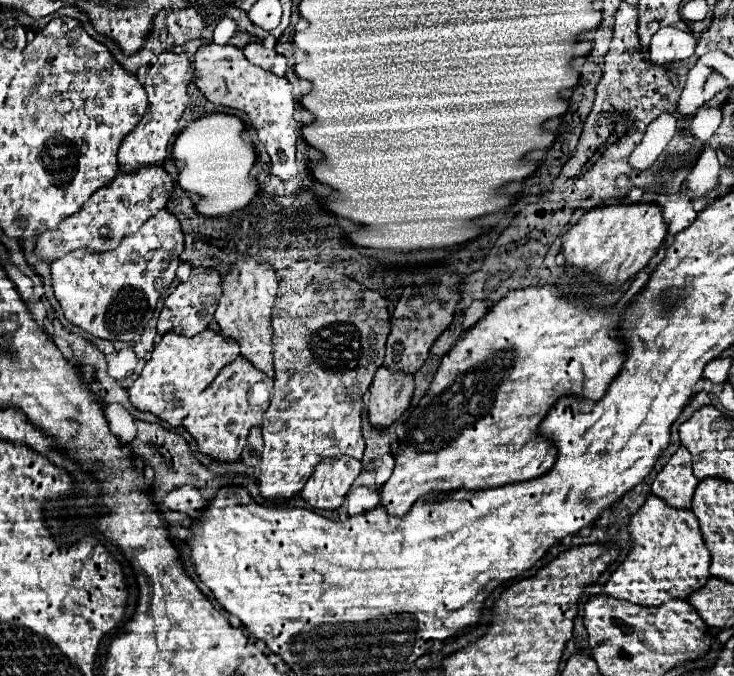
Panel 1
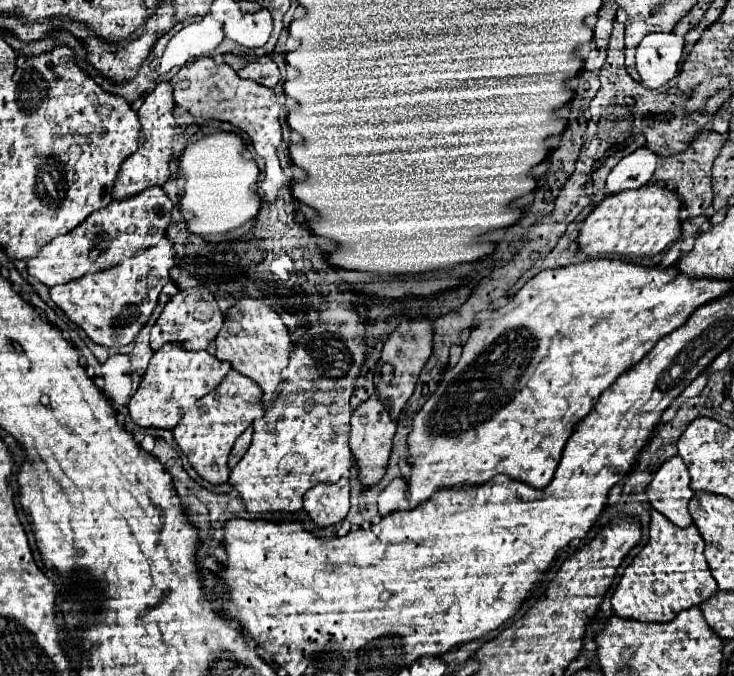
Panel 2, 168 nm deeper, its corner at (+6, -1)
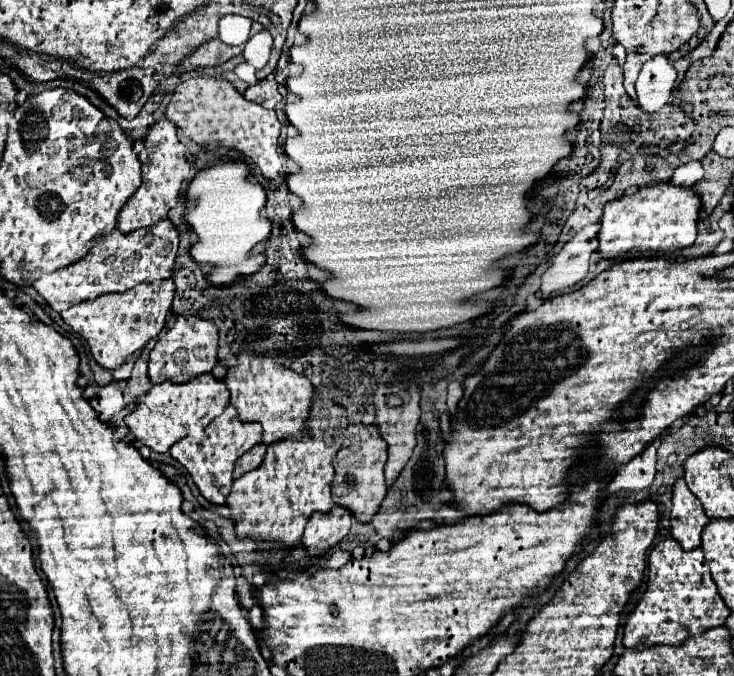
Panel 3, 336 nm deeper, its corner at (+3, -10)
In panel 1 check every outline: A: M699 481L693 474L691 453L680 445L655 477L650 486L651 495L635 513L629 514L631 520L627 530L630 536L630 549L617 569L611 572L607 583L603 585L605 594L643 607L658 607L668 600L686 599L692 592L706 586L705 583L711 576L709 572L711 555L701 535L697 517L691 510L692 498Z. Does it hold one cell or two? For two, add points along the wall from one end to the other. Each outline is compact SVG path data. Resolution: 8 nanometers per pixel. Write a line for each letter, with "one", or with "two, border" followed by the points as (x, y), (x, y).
A: two, border (651, 494), (660, 496), (667, 504), (674, 507), (690, 509)

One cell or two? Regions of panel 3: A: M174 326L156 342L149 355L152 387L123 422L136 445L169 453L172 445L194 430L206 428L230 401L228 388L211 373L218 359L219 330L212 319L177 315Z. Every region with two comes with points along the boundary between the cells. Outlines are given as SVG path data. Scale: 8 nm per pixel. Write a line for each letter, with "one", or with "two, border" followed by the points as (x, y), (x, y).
A: two, border (210, 372), (194, 375), (181, 382), (166, 379), (152, 385)

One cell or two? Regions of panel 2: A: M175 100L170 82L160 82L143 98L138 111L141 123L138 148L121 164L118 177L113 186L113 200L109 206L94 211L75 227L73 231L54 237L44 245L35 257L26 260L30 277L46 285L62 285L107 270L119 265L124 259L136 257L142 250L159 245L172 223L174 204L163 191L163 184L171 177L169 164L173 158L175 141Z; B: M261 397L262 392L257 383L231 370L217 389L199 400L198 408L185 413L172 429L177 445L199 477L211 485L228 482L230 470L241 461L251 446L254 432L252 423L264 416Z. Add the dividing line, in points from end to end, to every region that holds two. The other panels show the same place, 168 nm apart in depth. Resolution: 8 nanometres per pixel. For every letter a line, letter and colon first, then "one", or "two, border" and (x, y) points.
A: two, border (161, 187), (158, 185), (150, 186), (122, 200), (113, 200)
B: two, border (251, 426), (234, 441), (230, 449), (226, 461), (226, 465), (230, 469)

